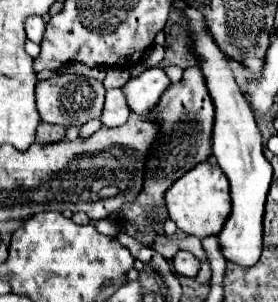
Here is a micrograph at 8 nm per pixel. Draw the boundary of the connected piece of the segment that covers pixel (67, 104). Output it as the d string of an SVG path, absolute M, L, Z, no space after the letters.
M52 75L48 81L40 81L36 85L36 103L38 113L44 123L52 125L84 125L90 119L100 119L104 109L104 85L86 75Z

